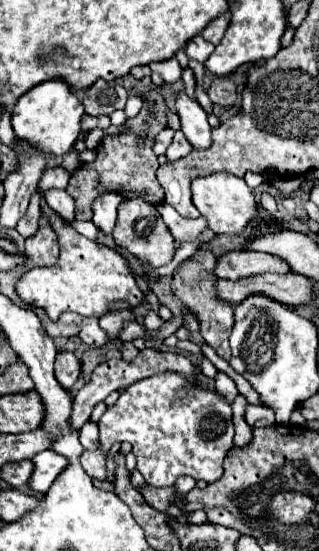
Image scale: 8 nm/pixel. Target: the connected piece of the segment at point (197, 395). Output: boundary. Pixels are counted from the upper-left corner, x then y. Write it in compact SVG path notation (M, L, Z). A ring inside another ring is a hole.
M165 372L145 378L129 386L113 406L107 406L105 414L99 420L99 450L83 452L81 466L87 470L91 478L105 480L105 458L103 452L109 452L113 444L131 442L133 454L137 456L137 470L143 474L145 482L151 486L173 486L179 476L191 476L195 480L205 480L207 484L217 482L223 476L223 460L233 446L233 422L231 422L231 406L223 402L217 392L203 390L201 386L191 386L185 382L181 374Z

